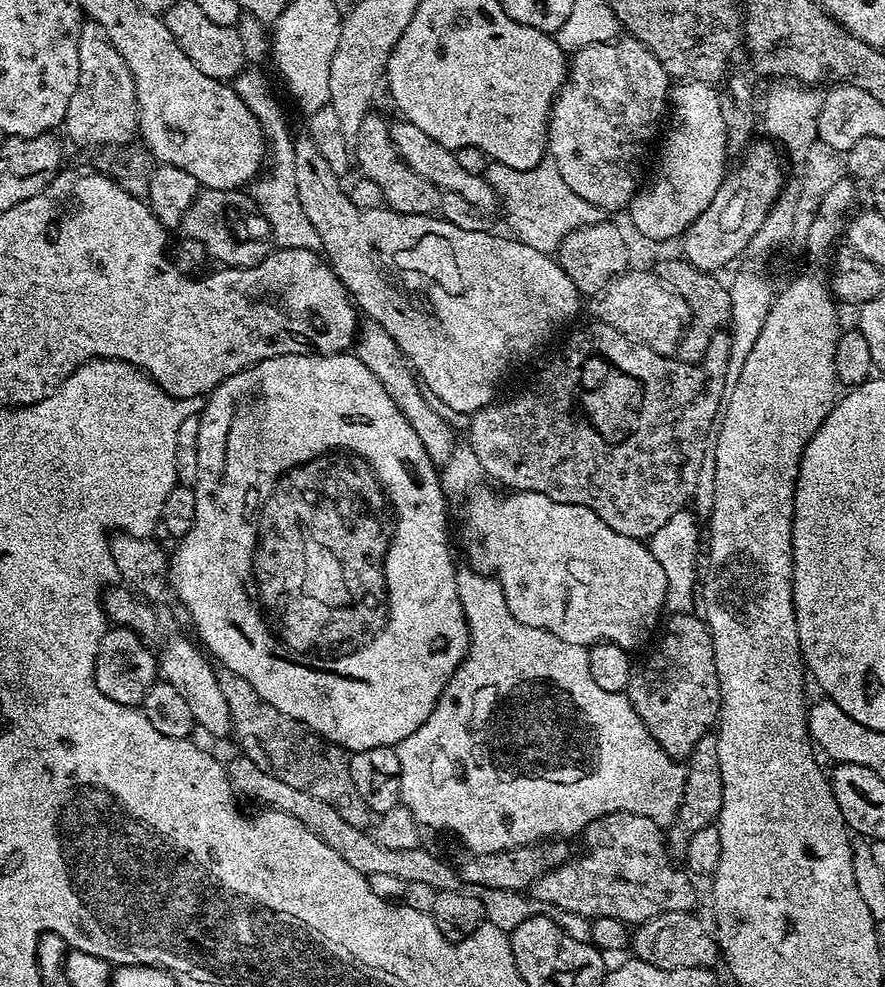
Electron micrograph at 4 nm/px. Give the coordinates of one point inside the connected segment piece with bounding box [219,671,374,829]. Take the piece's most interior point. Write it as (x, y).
(304, 759)

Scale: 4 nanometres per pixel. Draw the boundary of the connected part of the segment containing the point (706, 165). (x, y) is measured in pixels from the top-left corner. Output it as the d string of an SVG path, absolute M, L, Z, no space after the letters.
M686 80L677 83L670 92L670 124L672 129L660 148L660 165L656 168L656 177L652 185L641 187L635 198L626 209L626 215L632 224L648 240L672 240L683 237L685 230L710 206L710 198L722 186L726 175L724 163L730 160L726 124L722 118L720 105L721 93L713 85L703 84L697 80Z

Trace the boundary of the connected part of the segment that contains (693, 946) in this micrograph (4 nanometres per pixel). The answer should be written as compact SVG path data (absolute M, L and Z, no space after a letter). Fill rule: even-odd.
M663 912L631 933L630 948L635 959L662 970L683 968L712 968L718 960L718 945L715 935L692 912Z

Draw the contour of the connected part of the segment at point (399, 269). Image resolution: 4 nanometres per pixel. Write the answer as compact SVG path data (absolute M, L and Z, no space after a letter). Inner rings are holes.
M306 134L297 135L294 139L294 187L298 189L298 202L302 202L302 211L306 213L308 221L314 225L314 230L318 230L318 238L322 238L323 255L334 270L336 277L346 286L357 309L367 319L378 322L382 326L382 330L386 330L386 334L390 334L390 338L394 338L394 342L398 342L402 354L412 365L417 377L422 381L423 387L437 401L440 399L439 403L449 413L452 411L471 414L480 408L488 407L497 399L496 387L503 382L504 375L511 370L512 364L518 363L523 356L530 355L555 328L562 327L579 310L582 293L574 286L574 282L570 282L566 270L562 270L560 263L553 259L549 253L534 250L534 246L526 246L520 240L509 238L507 235L505 235L506 237L492 236L491 231L458 230L458 226L450 226L450 222L446 222L436 214L411 216L410 214L393 212L387 206L362 210L358 206L354 206L354 202L350 202L345 185L340 184L343 184L341 177L336 176L334 170L330 170L330 166L326 166L326 158L322 158L318 146L314 146L314 138L310 138Z

